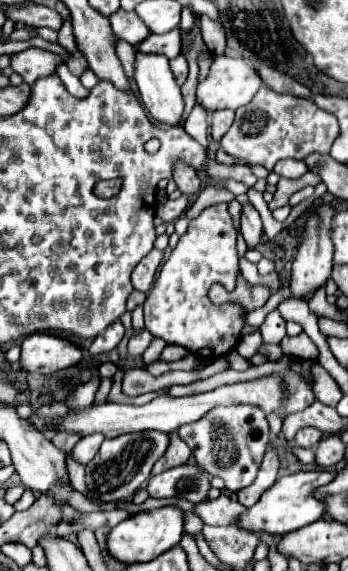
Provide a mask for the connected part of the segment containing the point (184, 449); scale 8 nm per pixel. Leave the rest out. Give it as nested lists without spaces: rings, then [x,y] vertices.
[[[173,432],[173,434],[171,434],[171,444],[169,444],[169,448],[167,448],[167,452],[165,452],[165,458],[161,458],[161,460],[153,466],[151,476],[157,476],[157,474],[161,474],[163,470],[169,470],[169,468],[173,468],[173,466],[183,466],[183,464],[187,464],[189,456],[191,456],[189,446]]]

